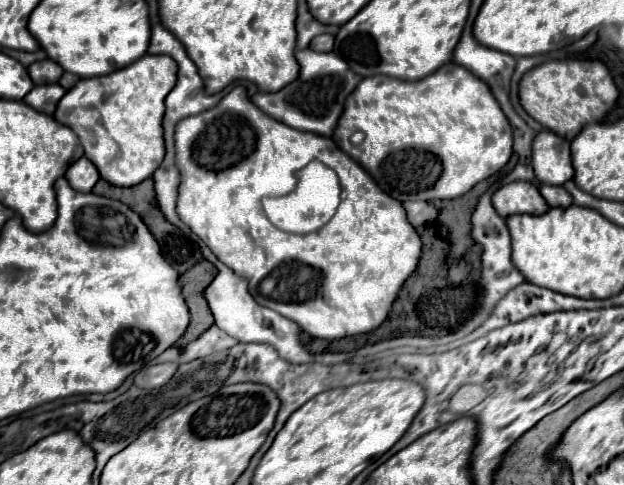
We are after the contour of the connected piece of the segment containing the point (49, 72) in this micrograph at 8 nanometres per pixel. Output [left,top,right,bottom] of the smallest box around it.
[28,59,64,85]

